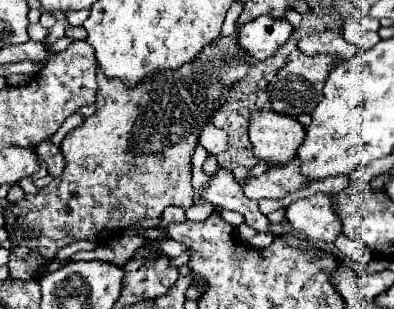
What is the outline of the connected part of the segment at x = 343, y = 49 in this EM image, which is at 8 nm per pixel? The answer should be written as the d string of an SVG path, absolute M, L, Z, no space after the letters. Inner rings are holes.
M322 31L322 33L310 33L298 41L298 49L304 55L336 55L336 61L352 59L358 49L352 43L346 43L340 33L334 31Z

